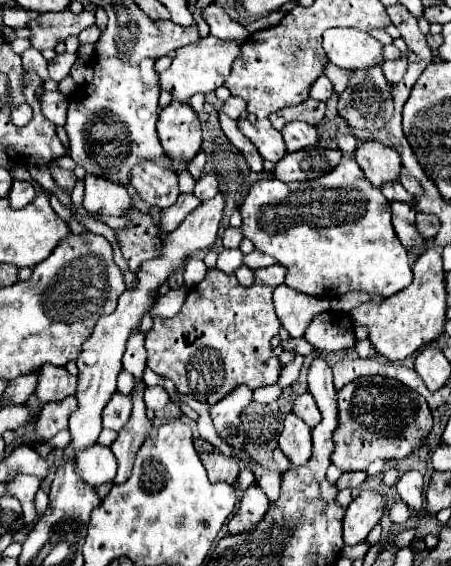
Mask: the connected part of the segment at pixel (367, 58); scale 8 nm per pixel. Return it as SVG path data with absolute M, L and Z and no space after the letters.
M328 28L324 32L324 52L332 64L346 70L370 68L382 62L382 44L368 32L352 28Z

